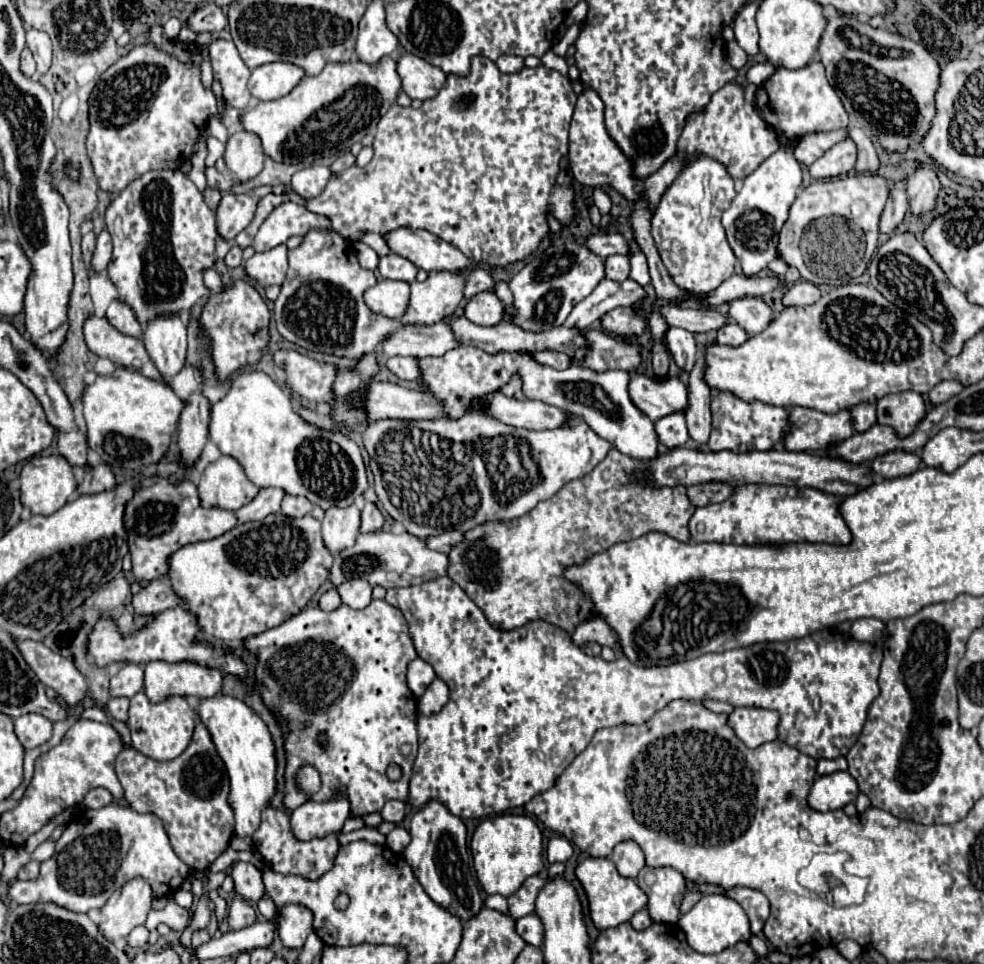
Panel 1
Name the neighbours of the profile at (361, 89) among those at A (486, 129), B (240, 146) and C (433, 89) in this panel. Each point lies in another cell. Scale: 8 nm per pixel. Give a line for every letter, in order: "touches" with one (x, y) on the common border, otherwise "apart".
A: touches (382, 116)
B: touches (257, 138)
C: touches (399, 75)

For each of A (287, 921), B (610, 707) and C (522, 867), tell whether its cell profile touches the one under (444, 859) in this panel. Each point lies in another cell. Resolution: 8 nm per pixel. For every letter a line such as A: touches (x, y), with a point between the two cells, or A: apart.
A: apart
B: touches (444, 805)
C: touches (471, 863)

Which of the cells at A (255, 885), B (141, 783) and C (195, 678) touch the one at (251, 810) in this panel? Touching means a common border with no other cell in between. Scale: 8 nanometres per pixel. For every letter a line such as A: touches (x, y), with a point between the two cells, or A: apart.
A: apart
B: touches (226, 771)
C: touches (210, 696)

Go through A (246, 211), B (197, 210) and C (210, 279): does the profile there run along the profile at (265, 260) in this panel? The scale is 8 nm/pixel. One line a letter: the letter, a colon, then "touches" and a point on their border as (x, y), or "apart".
A: apart
B: apart
C: apart

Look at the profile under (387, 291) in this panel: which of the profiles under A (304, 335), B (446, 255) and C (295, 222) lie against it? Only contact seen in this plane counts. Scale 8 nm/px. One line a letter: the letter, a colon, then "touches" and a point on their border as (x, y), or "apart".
A: touches (371, 309)
B: apart
C: apart

